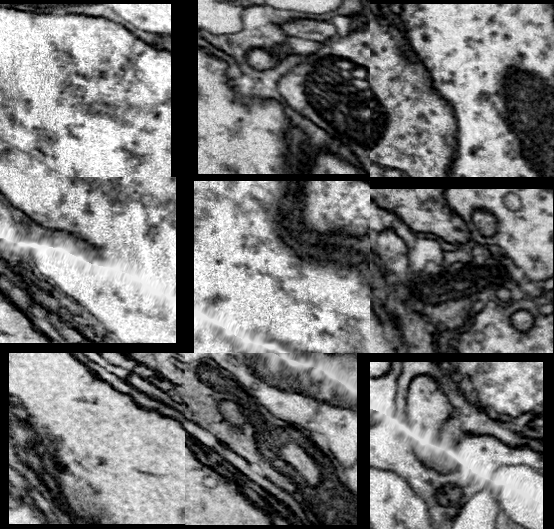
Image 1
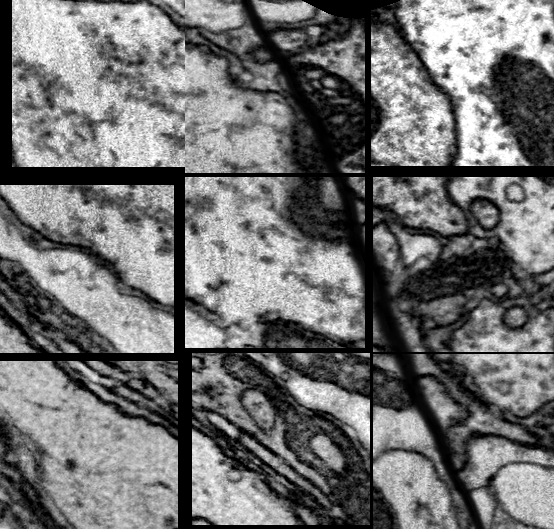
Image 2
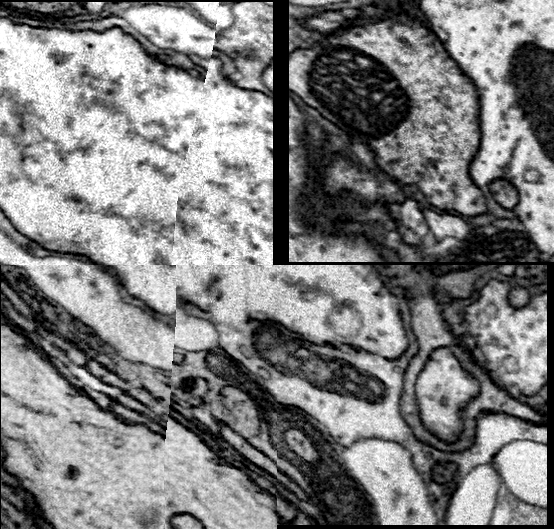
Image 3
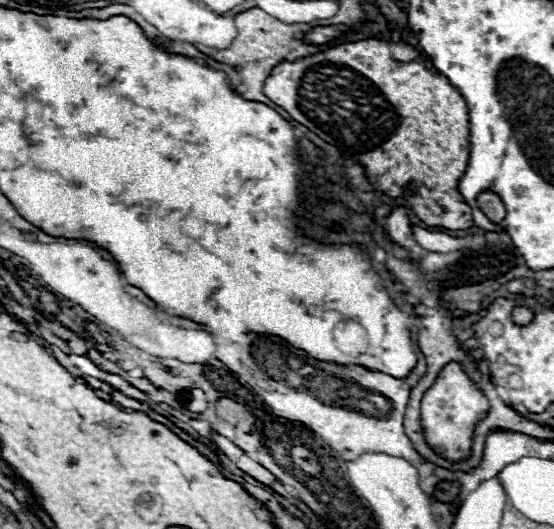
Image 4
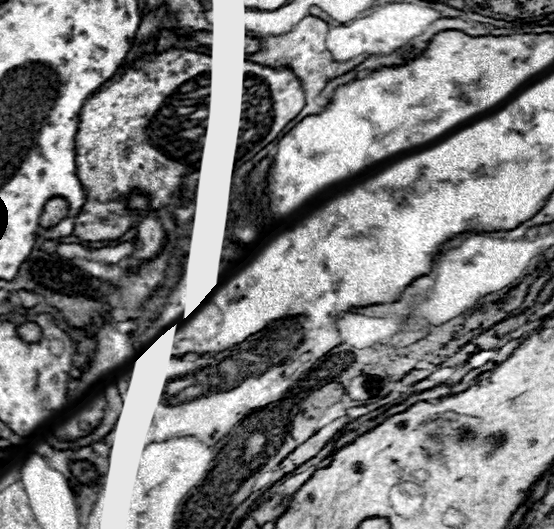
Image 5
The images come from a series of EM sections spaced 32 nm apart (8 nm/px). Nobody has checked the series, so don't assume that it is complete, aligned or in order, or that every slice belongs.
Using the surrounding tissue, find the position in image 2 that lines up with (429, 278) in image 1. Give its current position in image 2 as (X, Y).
(419, 276)

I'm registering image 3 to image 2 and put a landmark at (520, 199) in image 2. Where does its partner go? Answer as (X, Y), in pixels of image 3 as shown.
(538, 182)

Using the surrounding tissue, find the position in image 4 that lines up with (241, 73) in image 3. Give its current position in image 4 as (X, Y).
(244, 84)

